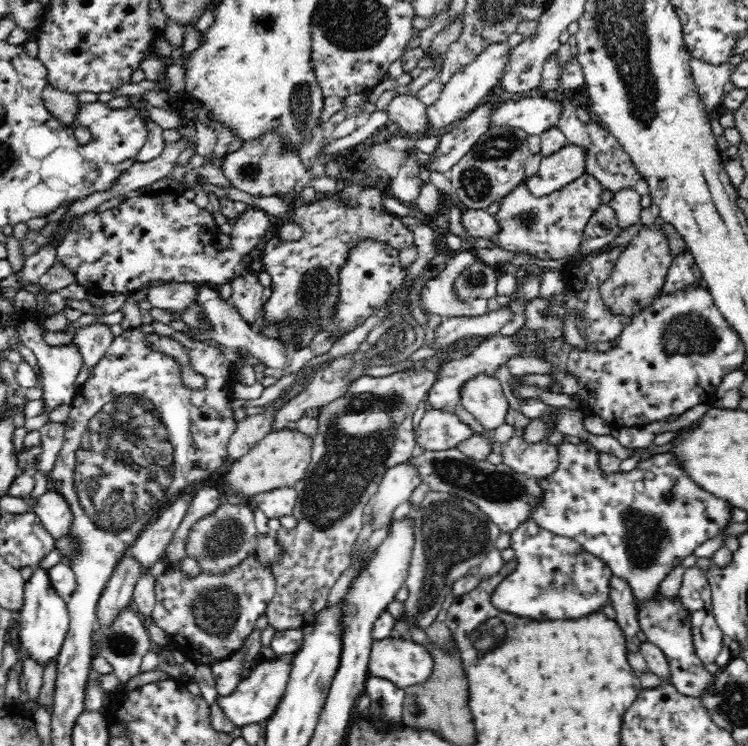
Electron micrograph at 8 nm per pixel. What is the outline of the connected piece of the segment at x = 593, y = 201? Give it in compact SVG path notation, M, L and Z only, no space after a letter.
M586 174L578 181L568 184L566 188L562 188L557 192L536 196L532 193L532 189L528 187L528 180L525 179L517 188L512 188L502 199L496 201L500 204L498 214L494 216L496 223L498 223L498 231L490 234L490 236L484 236L484 238L489 239L500 250L506 250L510 254L524 254L524 256L530 256L530 258L542 260L542 262L548 262L548 260L568 261L570 258L582 254L581 244L584 238L584 231L596 210L602 205L600 195L603 190L602 184L596 177Z

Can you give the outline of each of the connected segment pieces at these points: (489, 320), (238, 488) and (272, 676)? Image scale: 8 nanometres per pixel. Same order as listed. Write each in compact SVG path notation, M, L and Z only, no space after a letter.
M500 306L498 310L476 316L450 316L443 318L437 327L438 350L445 350L461 338L474 337L477 340L501 334L501 330L510 324L516 316L509 306Z
M284 428L269 432L247 450L246 454L224 465L224 486L230 493L242 495L249 502L257 494L284 486L292 487L294 482L302 480L306 474L312 443L312 439L294 429Z
M272 655L269 658L267 657L263 659L263 663L254 668L254 671L247 673L233 694L229 696L219 695L216 704L222 710L222 714L226 716L226 720L231 720L236 728L244 728L248 724L263 725L270 718L271 714L274 714L285 694L292 660L294 660L294 656L292 655L279 657Z

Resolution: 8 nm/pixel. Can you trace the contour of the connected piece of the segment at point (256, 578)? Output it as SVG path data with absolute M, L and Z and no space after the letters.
M204 487L198 491L172 542L166 546L169 564L156 578L156 602L150 612L152 622L166 633L174 647L195 666L211 666L242 650L256 627L256 621L265 614L275 588L275 578L270 567L254 553L242 558L234 566L226 566L224 570L202 569L196 576L190 576L180 568L182 560L188 556L188 535L202 519L216 514L223 505L222 496L220 490L214 487Z

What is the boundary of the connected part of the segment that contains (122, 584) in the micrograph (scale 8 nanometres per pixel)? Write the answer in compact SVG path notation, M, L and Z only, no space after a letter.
M130 544L118 564L114 566L110 578L104 584L104 590L100 592L100 598L97 604L97 618L102 625L108 625L114 617L114 614L124 608L133 598L133 590L143 573L143 564L141 560L133 555L133 546Z

